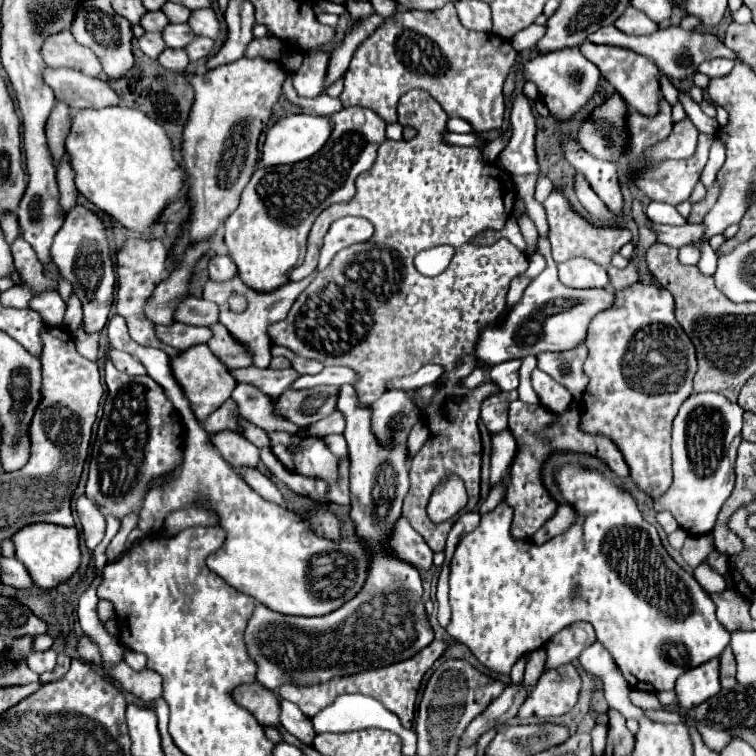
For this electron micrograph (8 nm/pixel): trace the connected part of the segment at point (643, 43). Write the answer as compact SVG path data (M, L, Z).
M604 26L598 32L590 34L588 40L592 44L610 44L610 46L620 46L620 48L628 48L634 50L638 54L644 54L646 58L652 58L656 62L656 66L660 68L660 72L664 72L666 76L674 78L674 80L682 80L686 76L690 76L694 72L694 66L702 64L704 60L712 60L712 58L730 58L736 62L742 62L730 48L726 48L714 34L706 34L706 32L698 32L698 30L682 30L678 26L670 26L666 30L656 30L650 36L628 36L624 32L620 32L616 26Z

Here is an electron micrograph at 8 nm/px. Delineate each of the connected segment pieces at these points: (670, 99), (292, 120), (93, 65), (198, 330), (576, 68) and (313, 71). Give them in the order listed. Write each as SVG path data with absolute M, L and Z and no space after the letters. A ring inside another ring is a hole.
M666 76L660 78L660 86L662 86L662 94L664 94L666 102L668 102L670 106L674 106L674 104L678 102L678 90L676 90L676 86L674 86Z
M288 114L268 128L264 150L262 150L262 164L264 166L282 166L282 164L296 164L300 160L306 160L326 144L330 130L332 126L330 126L328 116Z
M62 30L58 34L48 36L40 48L40 54L42 54L44 62L52 68L66 66L66 68L80 70L88 76L100 76L100 72L102 72L102 66L98 62L98 58L94 56L94 52L86 46L80 46L72 38L70 30Z
M170 324L170 326L156 326L156 336L160 342L176 348L186 350L194 344L204 344L210 340L212 332L202 326L188 326L188 324Z
M562 48L556 52L536 56L530 62L526 62L522 70L524 78L538 86L544 104L560 120L568 120L570 116L574 116L574 112L580 110L582 104L590 100L600 78L600 70L588 58L584 58L580 48Z
M315 50L304 54L304 64L294 74L294 90L302 98L314 98L322 92L326 64L331 52Z

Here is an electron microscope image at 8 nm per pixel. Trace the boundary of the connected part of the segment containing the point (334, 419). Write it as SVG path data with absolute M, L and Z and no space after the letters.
M332 412L330 416L326 416L318 422L306 428L306 432L302 430L302 436L314 436L314 438L322 438L324 434L342 434L346 428L346 420L342 412Z

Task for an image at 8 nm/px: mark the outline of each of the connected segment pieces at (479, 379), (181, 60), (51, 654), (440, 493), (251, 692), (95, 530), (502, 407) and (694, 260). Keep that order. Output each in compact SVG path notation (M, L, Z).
M478 367L462 381L462 384L468 389L475 388L488 379L489 371L488 368Z
M166 48L160 56L158 56L158 62L160 66L168 68L168 70L178 70L182 72L186 66L188 66L188 56L182 48Z
M54 650L32 652L26 662L28 662L30 670L40 676L40 674L44 674L44 672L52 672L52 670L54 670L54 666L56 666L56 652L54 652Z
M446 476L432 492L428 502L428 516L440 524L458 514L466 506L466 488L458 476Z
M258 682L240 684L232 690L232 698L238 706L246 708L260 724L264 726L278 726L278 704L280 698L274 690L260 686Z
M80 496L76 502L76 512L82 524L82 534L84 534L84 542L86 548L92 552L104 538L106 534L106 520L100 514L100 510L96 508L96 504L92 504L86 496Z
M518 391L502 392L500 396L492 396L484 400L482 406L482 422L490 434L498 434L508 428L508 402L518 399Z
M684 246L684 248L680 248L680 256L678 256L678 260L680 260L682 264L686 264L686 266L690 266L690 264L698 264L700 254L698 254L696 246Z

